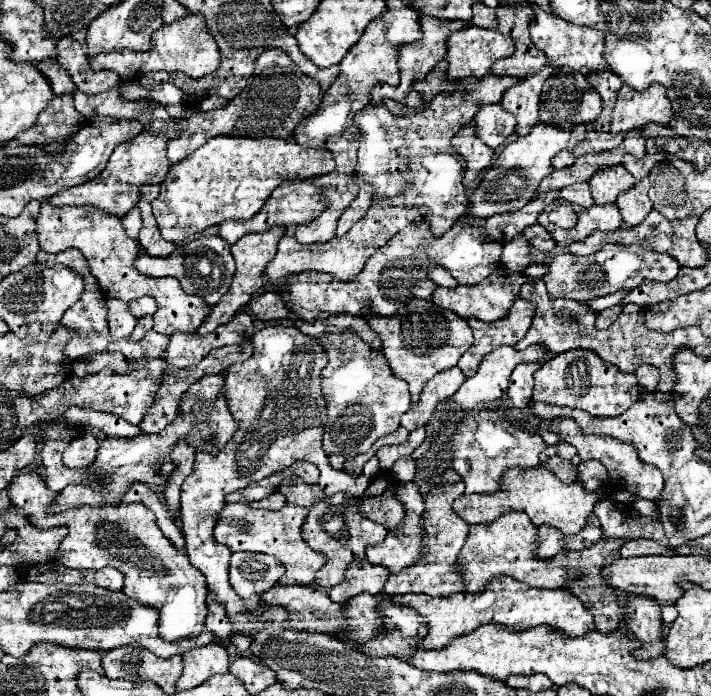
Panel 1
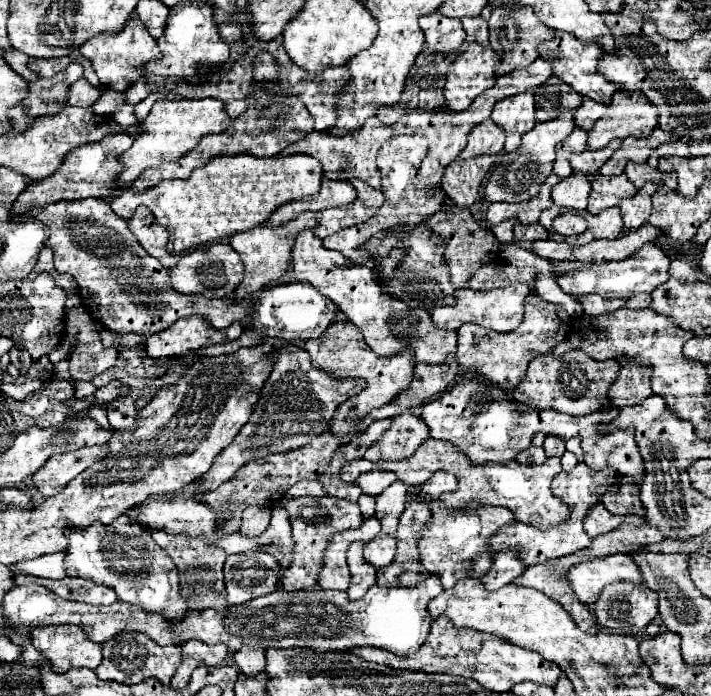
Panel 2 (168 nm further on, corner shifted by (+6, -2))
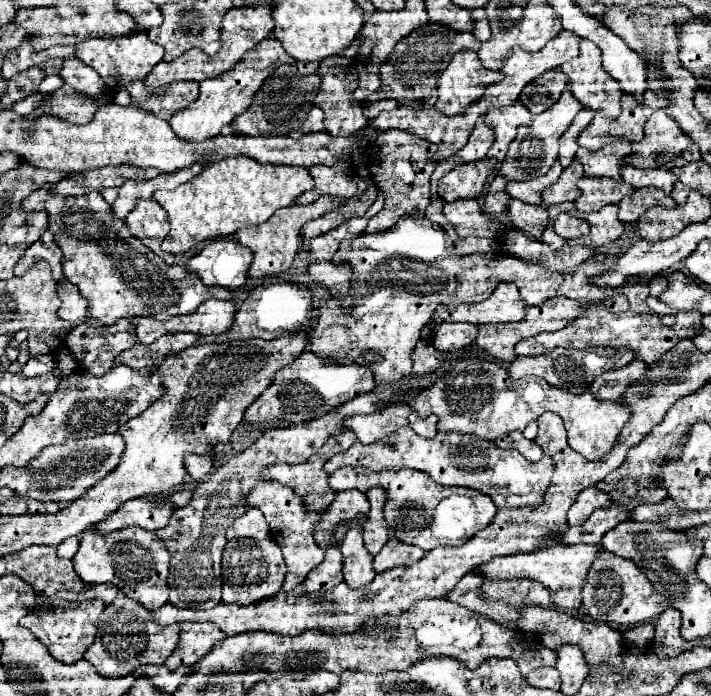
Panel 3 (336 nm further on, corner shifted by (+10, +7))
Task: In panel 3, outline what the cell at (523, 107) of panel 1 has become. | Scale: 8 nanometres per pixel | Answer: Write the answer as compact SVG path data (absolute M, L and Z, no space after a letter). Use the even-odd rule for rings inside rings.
M518 101L510 107L500 107L500 109L490 109L490 113L484 115L486 125L494 131L493 145L487 153L488 159L504 161L508 147L516 137L516 129L520 125L530 125L532 123L532 113L518 105Z

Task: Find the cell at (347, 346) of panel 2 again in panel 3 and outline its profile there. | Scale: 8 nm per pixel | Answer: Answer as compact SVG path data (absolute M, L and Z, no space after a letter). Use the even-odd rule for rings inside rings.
M402 217L402 221L404 221L404 227L400 227L400 229L398 229L398 223L396 223L396 229L392 227L392 229L388 229L388 231L372 233L372 235L370 235L370 233L364 233L362 237L356 237L356 239L344 239L344 241L340 243L340 249L334 253L332 263L348 263L348 265L352 267L352 277L350 277L352 299L354 299L352 309L356 307L356 311L350 311L350 315L334 315L334 313L326 313L326 315L320 315L320 317L318 317L318 325L316 325L316 329L312 331L312 335L310 335L310 349L312 349L314 355L318 355L318 357L326 357L326 359L336 359L336 361L342 361L342 363L346 363L346 361L348 361L348 363L354 363L354 361L356 361L356 363L364 363L364 361L362 361L362 349L372 349L372 353L378 353L378 355L382 357L382 361L370 365L370 369L374 371L374 379L376 379L376 381L382 381L382 379L402 379L402 377L406 377L406 375L412 373L412 361L410 361L410 357L412 357L414 345L416 345L416 341L420 339L420 329L428 323L428 319L432 317L432 313L436 311L436 307L438 307L438 305L478 303L478 301L490 297L490 293L496 289L498 283L514 283L514 285L518 287L518 291L520 291L520 297L526 301L526 305L540 305L540 303L544 303L546 299L550 299L550 297L560 297L560 295L562 295L562 297L576 300L580 303L586 303L593 300L603 301L614 293L626 293L626 297L628 301L630 301L630 309L632 309L634 313L652 313L652 309L646 305L646 299L650 297L650 289L648 289L648 283L646 283L644 277L630 277L620 291L614 291L610 287L597 286L596 284L591 283L589 279L607 273L612 267L608 267L608 270L606 271L597 272L596 261L594 258L582 263L581 267L572 273L546 273L544 269L538 269L538 265L522 265L522 261L514 261L512 257L502 257L502 255L498 255L498 253L472 253L472 255L458 255L456 249L454 249L454 243L450 245L450 237L448 237L448 233L446 233L444 229L434 227L434 225L430 225L428 221L424 221L424 219L416 219L416 217Z

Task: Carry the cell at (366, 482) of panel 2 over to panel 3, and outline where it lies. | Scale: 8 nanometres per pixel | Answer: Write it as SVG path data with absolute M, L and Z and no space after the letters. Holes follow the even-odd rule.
M342 467L330 473L328 485L332 491L340 493L346 489L368 491L372 487L382 487L386 491L384 503L384 519L388 529L392 529L392 537L402 543L412 543L430 551L440 545L464 545L470 537L476 535L478 529L484 529L494 513L496 505L484 493L466 487L442 487L424 473L402 469L402 471L370 471L364 467Z

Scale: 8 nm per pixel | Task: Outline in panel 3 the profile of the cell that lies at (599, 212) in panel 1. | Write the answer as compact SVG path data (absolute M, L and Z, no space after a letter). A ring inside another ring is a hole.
M606 205L606 209L600 209L598 213L588 213L584 221L588 221L590 233L582 237L580 243L588 247L608 247L624 233L624 223L618 221L618 205Z

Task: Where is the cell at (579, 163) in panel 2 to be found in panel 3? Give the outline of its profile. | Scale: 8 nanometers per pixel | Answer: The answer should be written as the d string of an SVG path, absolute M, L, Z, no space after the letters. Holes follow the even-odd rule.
M614 141L606 147L602 147L598 153L590 153L588 149L580 149L576 153L576 159L582 161L584 173L588 177L610 177L614 181L622 181L620 169L624 165L624 159L634 155L634 147L628 141Z

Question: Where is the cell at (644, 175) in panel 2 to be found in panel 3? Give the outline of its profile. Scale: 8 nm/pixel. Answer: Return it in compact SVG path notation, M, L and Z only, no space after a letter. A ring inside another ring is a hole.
M634 165L622 167L622 179L630 183L632 187L658 187L664 193L670 193L674 189L676 177L672 171L664 169L636 169Z

